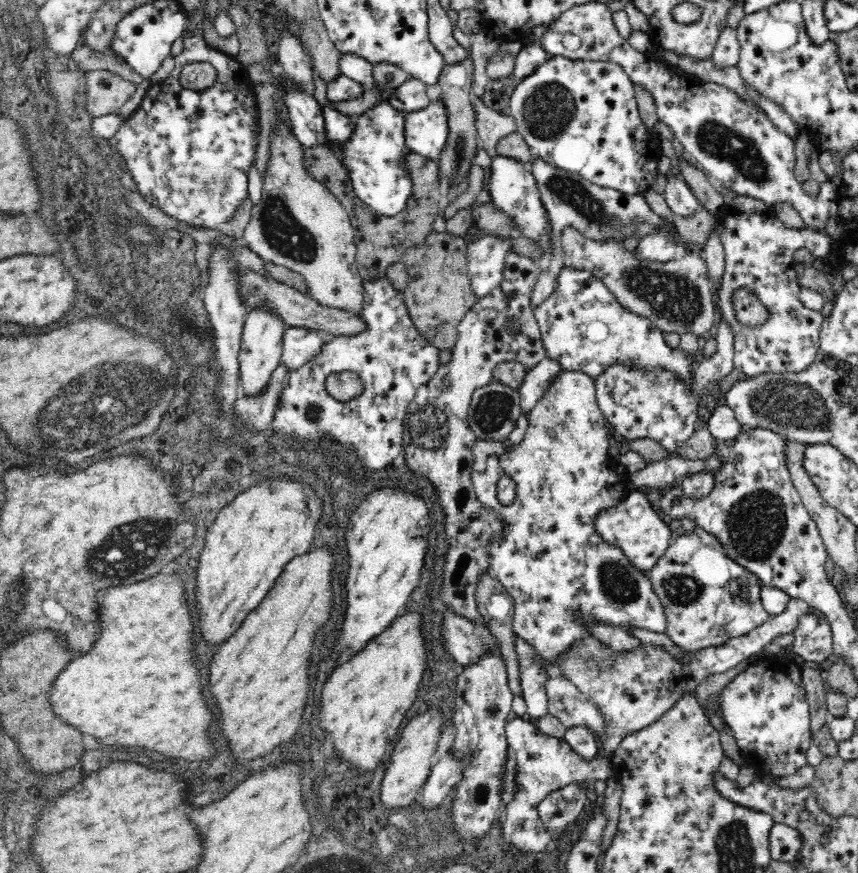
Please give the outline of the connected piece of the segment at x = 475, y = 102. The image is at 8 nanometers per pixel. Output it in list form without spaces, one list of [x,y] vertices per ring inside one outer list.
[[[471,92],[471,103],[478,122],[475,123],[479,144],[490,157],[497,155],[496,144],[500,138],[517,130],[512,116],[504,116],[483,103],[483,100]]]

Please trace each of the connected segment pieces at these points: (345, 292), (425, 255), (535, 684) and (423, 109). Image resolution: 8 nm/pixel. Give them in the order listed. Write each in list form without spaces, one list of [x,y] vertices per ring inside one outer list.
[[[275,91],[270,96],[270,111],[272,111],[272,126],[270,126],[270,132],[265,134],[262,131],[262,139],[268,141],[268,158],[266,158],[266,164],[264,164],[264,168],[262,168],[262,172],[260,172],[261,181],[263,184],[260,200],[258,200],[258,204],[252,205],[250,221],[248,224],[246,224],[246,230],[244,230],[242,243],[246,242],[246,246],[248,246],[248,248],[254,252],[254,254],[260,256],[260,258],[263,259],[266,264],[272,263],[274,266],[280,266],[302,273],[302,275],[306,277],[306,281],[308,281],[309,284],[309,295],[316,299],[318,303],[337,307],[338,309],[347,309],[352,313],[360,313],[364,295],[362,295],[360,282],[362,279],[356,267],[357,247],[355,246],[354,242],[354,228],[353,224],[351,223],[351,219],[349,218],[349,214],[344,208],[343,203],[341,203],[335,193],[331,191],[330,187],[328,187],[326,183],[320,179],[320,177],[316,177],[314,174],[312,174],[310,171],[310,166],[307,166],[307,148],[302,142],[299,141],[299,138],[296,136],[295,131],[291,127],[291,123],[287,118],[287,105],[286,102],[283,102],[281,92]]]
[[[431,228],[420,243],[405,248],[403,254],[399,257],[399,263],[403,264],[408,274],[408,284],[402,291],[405,296],[406,307],[414,319],[415,325],[440,349],[452,350],[454,344],[456,344],[457,326],[478,302],[474,296],[470,274],[467,270],[465,241],[456,234],[450,234],[447,231],[436,232]]]
[[[515,638],[515,641],[519,658],[523,659],[521,686],[527,708],[526,713],[534,717],[544,717],[549,714],[547,711],[547,701],[549,700],[546,690],[547,682],[544,676],[541,676],[540,669],[536,669],[536,665],[532,665],[532,661],[528,658],[528,643],[518,638]]]
[[[428,99],[420,107],[405,112],[405,135],[412,153],[431,158],[439,166],[449,135],[447,105],[443,99]]]

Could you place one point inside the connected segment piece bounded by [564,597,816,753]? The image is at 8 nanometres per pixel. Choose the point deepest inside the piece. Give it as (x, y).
(645, 684)

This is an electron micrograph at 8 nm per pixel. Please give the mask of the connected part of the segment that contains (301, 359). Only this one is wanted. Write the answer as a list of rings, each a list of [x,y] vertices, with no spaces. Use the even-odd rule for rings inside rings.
[[[289,326],[284,337],[282,361],[292,370],[300,368],[317,357],[330,339],[324,331]]]

